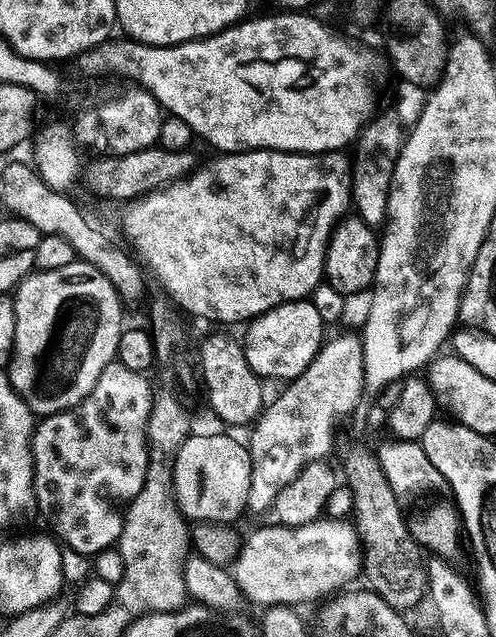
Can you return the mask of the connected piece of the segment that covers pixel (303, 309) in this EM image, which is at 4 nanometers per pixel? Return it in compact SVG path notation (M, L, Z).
M310 298L276 306L254 317L245 328L246 333L240 336L244 358L248 358L248 366L252 366L258 377L267 381L295 380L314 361L315 354L324 343L324 323Z

